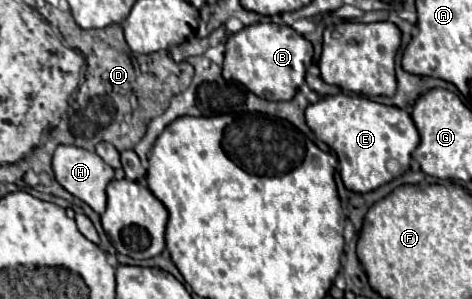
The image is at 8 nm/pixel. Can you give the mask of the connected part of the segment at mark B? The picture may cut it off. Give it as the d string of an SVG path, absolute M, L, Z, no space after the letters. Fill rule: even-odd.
M255 23L243 27L239 33L233 33L227 39L223 77L245 85L251 93L263 99L289 101L305 81L305 73L311 61L313 45L295 29L275 23Z

